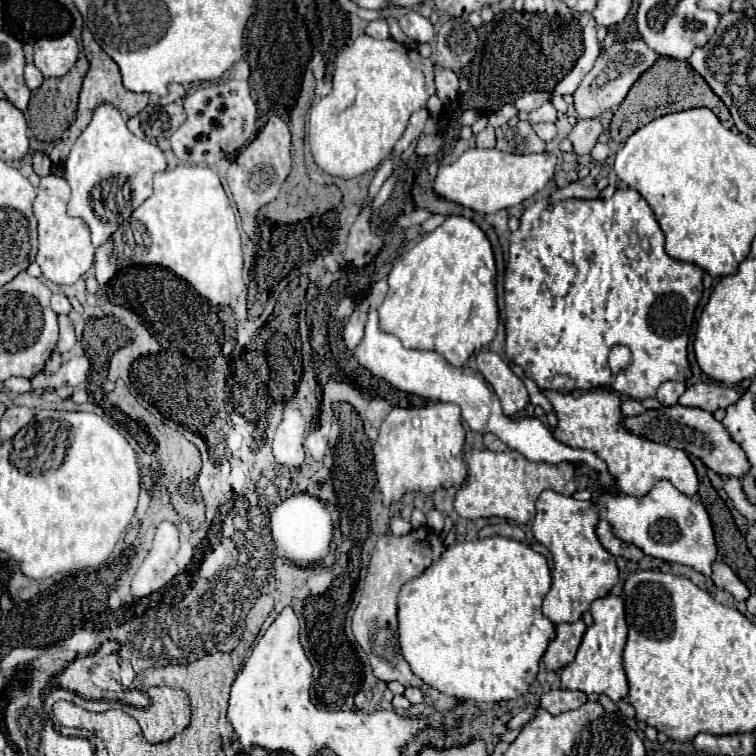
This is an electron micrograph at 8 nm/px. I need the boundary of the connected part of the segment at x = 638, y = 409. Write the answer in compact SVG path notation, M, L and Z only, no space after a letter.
M626 398L626 400L622 400L622 408L620 408L626 416L638 416L638 414L642 414L646 408L638 402L638 400L632 400L632 398Z

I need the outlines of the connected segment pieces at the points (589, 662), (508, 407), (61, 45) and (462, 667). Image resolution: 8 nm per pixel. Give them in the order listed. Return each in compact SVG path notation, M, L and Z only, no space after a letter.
M606 594L604 598L596 598L596 602L592 602L590 606L590 614L594 622L592 626L586 628L574 662L560 672L560 682L562 688L566 690L580 690L586 694L592 692L606 694L610 700L618 702L628 694L628 680L622 668L622 652L628 636L624 598L620 594Z
M480 352L476 356L476 362L482 376L492 384L494 392L498 394L504 414L512 416L522 412L528 404L528 390L522 380L508 368L508 364L496 352Z
M70 34L66 36L60 36L60 38L42 38L34 44L34 64L42 70L44 78L50 78L50 76L64 76L78 60L78 42L76 38L72 38Z
M490 536L446 546L444 554L424 574L408 582L398 596L398 640L404 660L428 686L458 700L500 702L520 698L534 682L540 658L556 636L554 624L540 608L550 584L546 558L524 542Z

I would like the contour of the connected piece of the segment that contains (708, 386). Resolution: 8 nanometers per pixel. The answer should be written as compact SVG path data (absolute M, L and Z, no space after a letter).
M700 382L694 386L688 386L686 392L680 396L678 404L682 406L694 406L694 408L702 408L708 412L716 412L716 410L724 410L730 404L734 404L738 400L738 392L730 386L718 384L718 382Z

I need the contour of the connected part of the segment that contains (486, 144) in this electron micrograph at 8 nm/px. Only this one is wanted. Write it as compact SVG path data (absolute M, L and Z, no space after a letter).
M492 126L484 128L484 130L476 136L476 146L478 146L478 148L494 148L494 146L496 146L496 136L494 136L494 128L492 128Z

